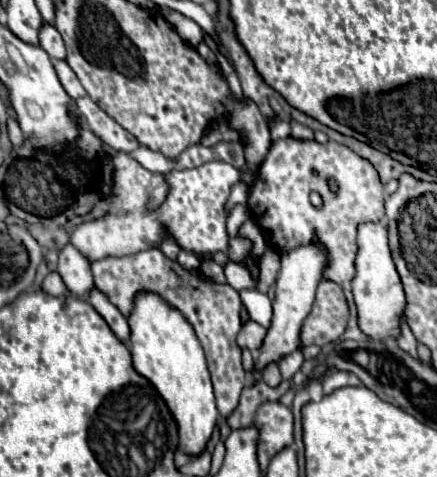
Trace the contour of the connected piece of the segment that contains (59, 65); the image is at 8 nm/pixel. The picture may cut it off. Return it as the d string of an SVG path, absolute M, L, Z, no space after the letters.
M52 61L54 63L54 69L56 69L56 73L58 73L58 79L60 79L60 83L62 83L62 87L68 91L68 95L72 95L72 97L84 97L86 95L86 91L84 91L84 87L80 85L80 81L76 79L76 75L74 75L74 71L68 67L68 63L66 61Z

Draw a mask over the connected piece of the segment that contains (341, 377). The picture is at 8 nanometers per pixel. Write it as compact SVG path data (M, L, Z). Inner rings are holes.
M334 371L334 373L324 377L322 393L330 395L332 391L336 391L340 387L358 387L358 385L362 385L362 381L354 373L350 373L350 371Z

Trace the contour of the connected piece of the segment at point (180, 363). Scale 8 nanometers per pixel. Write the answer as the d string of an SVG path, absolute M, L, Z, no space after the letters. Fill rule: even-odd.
M138 291L134 295L134 307L128 315L128 325L130 353L136 371L148 377L160 395L164 395L164 401L168 403L180 427L180 447L190 455L202 453L214 431L214 425L218 423L218 409L214 403L206 357L192 325L176 307L172 307L154 291Z

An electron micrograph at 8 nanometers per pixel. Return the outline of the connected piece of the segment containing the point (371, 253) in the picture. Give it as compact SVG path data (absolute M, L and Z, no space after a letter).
M366 221L358 225L358 253L356 253L356 275L352 279L352 293L358 307L358 323L360 329L376 341L384 341L388 337L398 335L400 321L404 319L404 303L406 295L400 283L400 275L390 255L388 247L388 229L382 221Z

